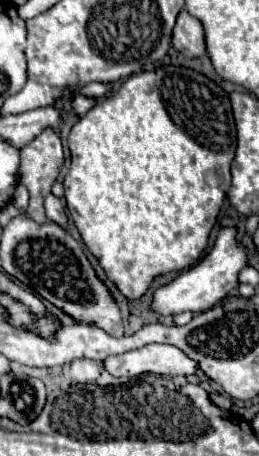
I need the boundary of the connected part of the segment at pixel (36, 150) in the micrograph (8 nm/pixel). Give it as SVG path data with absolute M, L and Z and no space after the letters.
M44 129L20 149L20 183L24 183L30 193L26 215L36 223L46 223L44 199L50 195L50 187L54 185L62 163L62 143L52 129Z

